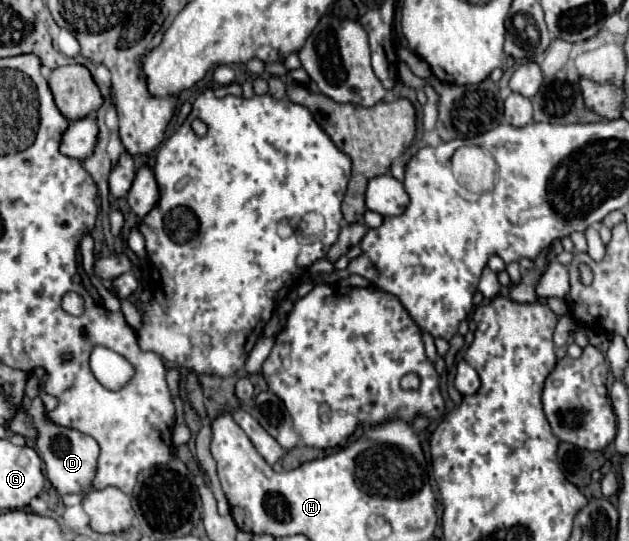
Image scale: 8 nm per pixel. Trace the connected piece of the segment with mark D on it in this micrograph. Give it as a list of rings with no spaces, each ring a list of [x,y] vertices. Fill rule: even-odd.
[[[23,400],[19,404],[19,408],[23,412],[27,412],[27,416],[31,418],[31,424],[37,430],[35,450],[41,456],[41,460],[45,462],[47,478],[57,488],[57,492],[71,494],[71,492],[91,490],[91,480],[95,476],[95,466],[97,466],[97,458],[99,458],[99,444],[95,442],[95,438],[91,438],[89,434],[83,434],[79,430],[65,428],[65,426],[51,422],[47,418],[47,410],[45,410],[43,400],[29,400],[29,406],[27,406],[27,400]]]

